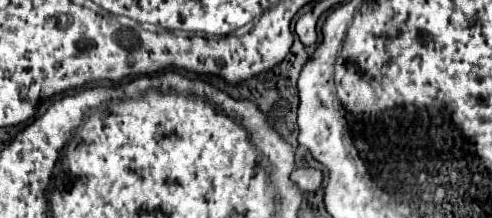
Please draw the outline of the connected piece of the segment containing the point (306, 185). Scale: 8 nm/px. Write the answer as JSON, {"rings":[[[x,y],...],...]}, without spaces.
{"rings":[[[297,168],[291,174],[291,180],[303,190],[303,192],[313,192],[321,186],[323,182],[323,172],[317,168]]]}

